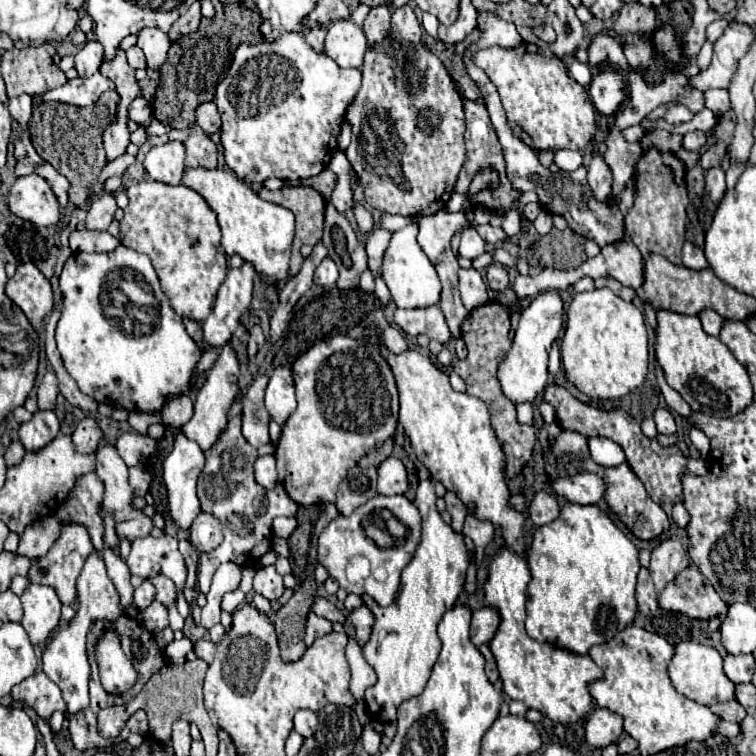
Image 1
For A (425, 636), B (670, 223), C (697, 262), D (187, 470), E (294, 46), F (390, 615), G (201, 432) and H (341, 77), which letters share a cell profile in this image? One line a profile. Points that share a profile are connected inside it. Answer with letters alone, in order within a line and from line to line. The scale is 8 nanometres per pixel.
A F
B
C
D
E H
G

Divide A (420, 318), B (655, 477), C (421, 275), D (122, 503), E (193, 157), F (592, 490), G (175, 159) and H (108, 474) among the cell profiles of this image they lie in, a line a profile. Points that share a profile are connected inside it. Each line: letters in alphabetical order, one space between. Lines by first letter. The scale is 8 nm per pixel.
A
B
C
D H
E
F
G

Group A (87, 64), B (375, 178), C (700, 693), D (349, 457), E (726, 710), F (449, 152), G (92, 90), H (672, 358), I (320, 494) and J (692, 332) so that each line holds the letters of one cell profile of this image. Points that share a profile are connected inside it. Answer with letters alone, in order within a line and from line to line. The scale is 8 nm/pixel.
A
B F
C
D I
E
G
H J

